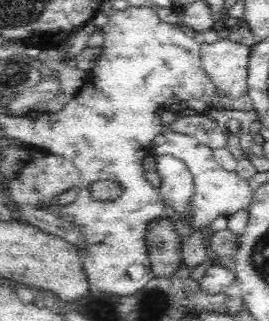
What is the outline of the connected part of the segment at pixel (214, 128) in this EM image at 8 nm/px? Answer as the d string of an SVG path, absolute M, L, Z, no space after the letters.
M205 114L181 117L170 126L170 129L194 137L199 144L211 150L228 148L228 135L213 117Z

